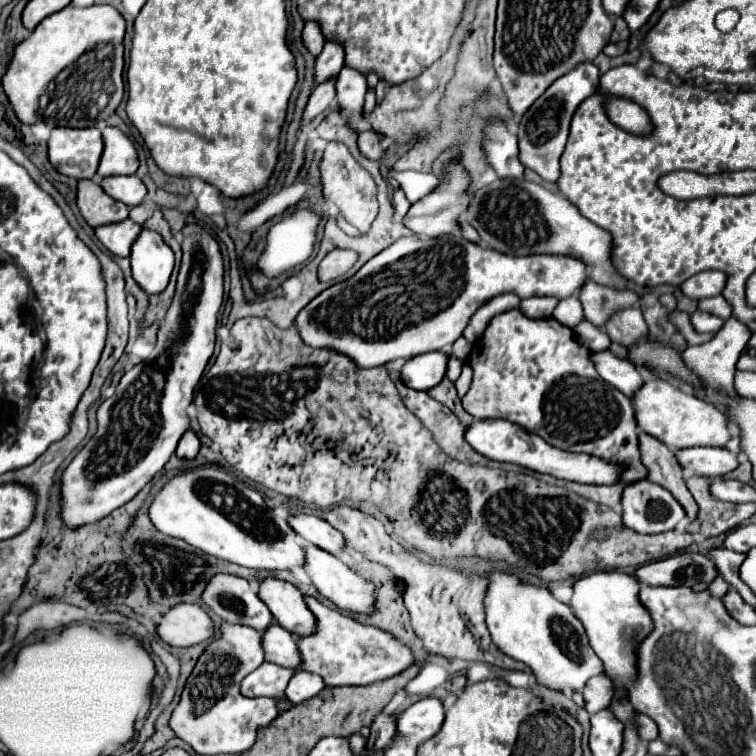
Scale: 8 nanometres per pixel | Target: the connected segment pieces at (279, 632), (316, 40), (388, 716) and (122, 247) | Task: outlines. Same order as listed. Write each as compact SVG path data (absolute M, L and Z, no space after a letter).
M275 620L265 632L261 632L261 642L267 662L287 668L299 666L299 648L295 638L287 630L283 630Z
M307 22L307 24L303 26L301 40L303 40L305 48L309 50L309 54L313 54L313 56L319 56L319 54L321 54L321 50L323 50L323 34L321 34L319 24Z
M387 708L375 718L375 722L371 724L371 736L369 736L369 746L367 748L375 748L381 750L385 744L391 742L391 738L397 732L397 716L393 712L389 712Z
M127 218L125 222L113 222L113 224L95 228L95 236L99 238L99 242L115 256L123 256L123 258L129 256L131 244L139 236L139 232L141 232L141 226L131 218Z

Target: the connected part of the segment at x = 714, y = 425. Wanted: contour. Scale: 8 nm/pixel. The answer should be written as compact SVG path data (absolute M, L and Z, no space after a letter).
M659 378L647 380L633 394L633 408L641 432L655 436L657 440L661 440L667 446L673 446L675 450L693 448L693 446L725 446L731 438L727 430L727 418L719 408Z

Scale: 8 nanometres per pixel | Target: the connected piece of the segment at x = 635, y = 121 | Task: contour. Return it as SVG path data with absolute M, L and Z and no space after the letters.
M609 96L607 112L609 112L611 122L617 124L619 128L631 134L639 134L639 136L651 134L651 118L647 118L647 112L637 102Z

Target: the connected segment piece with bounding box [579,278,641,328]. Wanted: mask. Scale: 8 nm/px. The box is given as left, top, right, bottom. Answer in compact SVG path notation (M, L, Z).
M587 278L587 286L579 292L579 300L585 310L585 318L593 322L595 326L603 326L607 322L607 316L617 312L619 308L627 308L640 302L641 296L627 290L627 292L615 292L609 286L599 286Z

